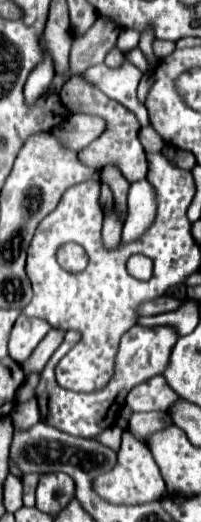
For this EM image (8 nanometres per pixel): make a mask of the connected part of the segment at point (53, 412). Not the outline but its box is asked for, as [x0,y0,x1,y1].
[36,324,180,438]

